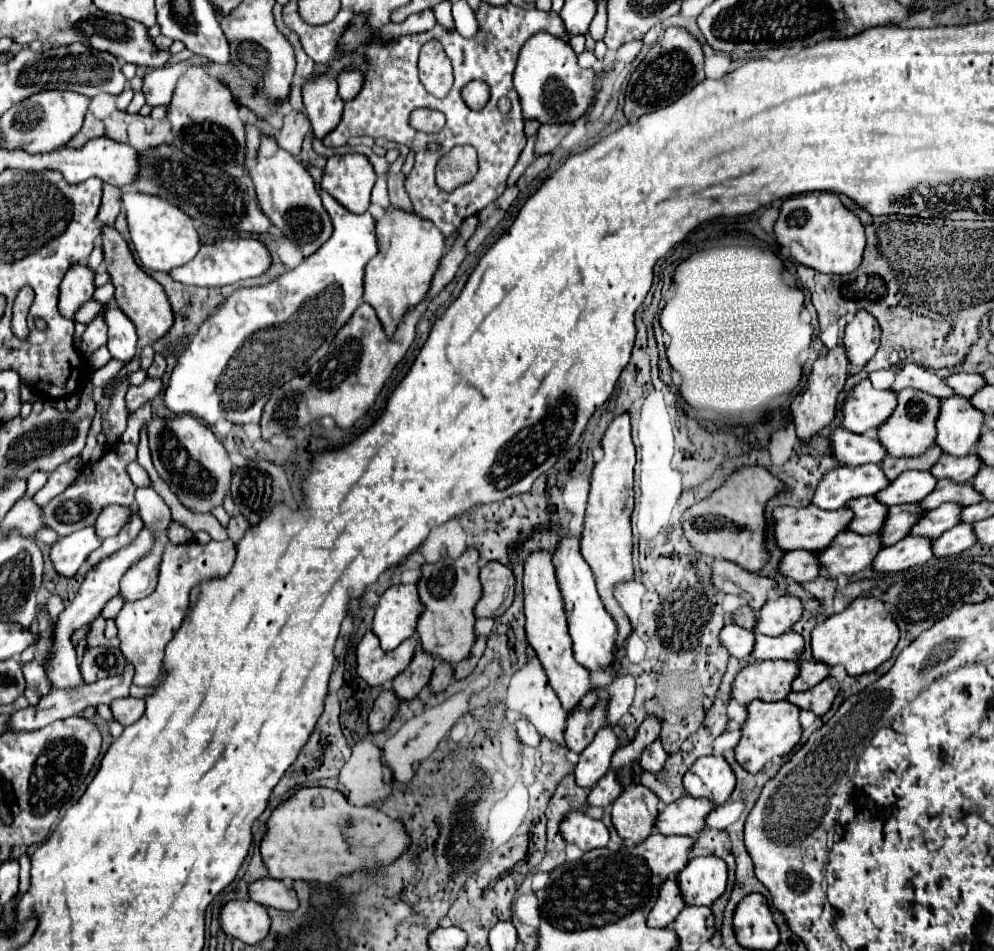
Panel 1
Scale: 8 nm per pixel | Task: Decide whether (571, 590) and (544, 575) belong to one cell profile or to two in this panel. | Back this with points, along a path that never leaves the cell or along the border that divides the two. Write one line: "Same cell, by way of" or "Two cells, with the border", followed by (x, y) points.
Two cells, with the border (552, 554), (552, 562), (556, 569), (558, 584), (564, 599), (564, 608), (569, 633), (573, 642), (574, 656), (584, 668), (587, 668)

